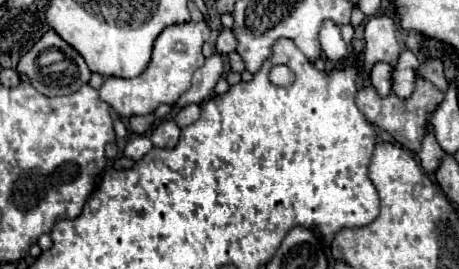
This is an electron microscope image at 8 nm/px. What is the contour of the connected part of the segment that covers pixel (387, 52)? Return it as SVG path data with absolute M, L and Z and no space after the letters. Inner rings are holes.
M370 16L364 24L366 50L364 72L368 74L376 62L396 64L400 58L400 46L396 42L396 20L392 16Z

